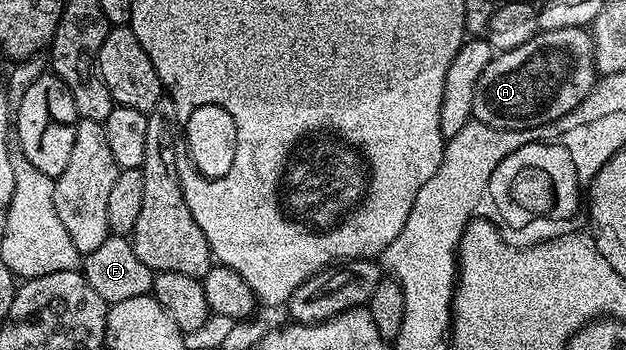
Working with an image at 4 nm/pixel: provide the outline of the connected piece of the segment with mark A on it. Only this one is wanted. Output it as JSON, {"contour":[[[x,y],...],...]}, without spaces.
{"contour":[[[589,28],[538,31],[523,46],[510,52],[498,52],[475,86],[473,119],[492,128],[510,128],[518,132],[541,128],[573,113],[597,85],[599,73]]]}

